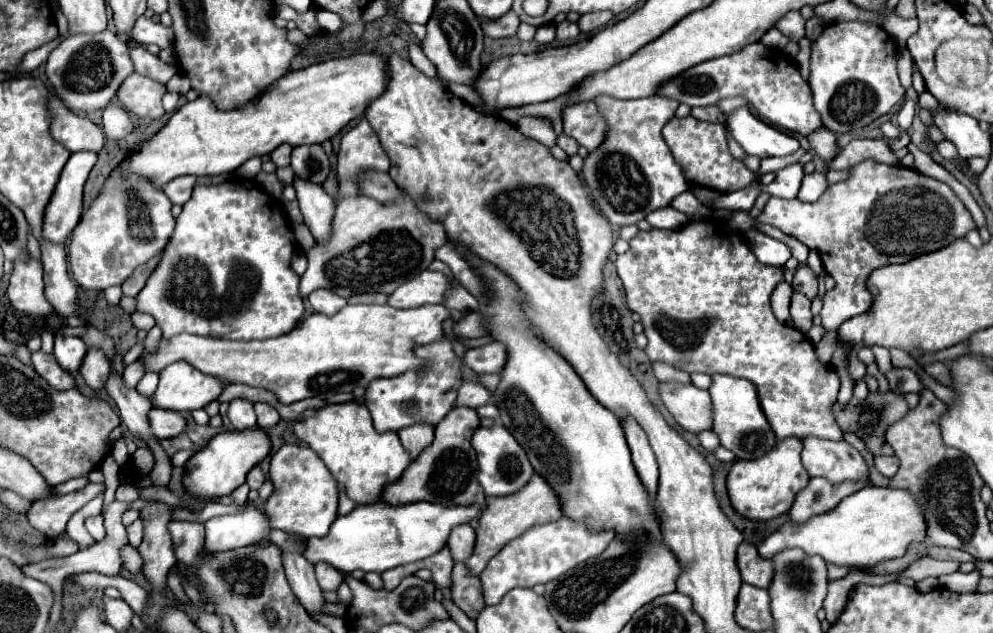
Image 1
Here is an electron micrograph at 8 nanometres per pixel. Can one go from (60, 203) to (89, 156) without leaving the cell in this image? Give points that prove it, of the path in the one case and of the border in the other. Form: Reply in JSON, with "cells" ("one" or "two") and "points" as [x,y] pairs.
{"cells":"one","points":[[73,180]]}

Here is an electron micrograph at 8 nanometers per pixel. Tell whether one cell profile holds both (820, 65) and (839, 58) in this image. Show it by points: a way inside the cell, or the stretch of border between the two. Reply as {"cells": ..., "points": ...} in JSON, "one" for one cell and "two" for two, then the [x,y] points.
{"cells":"one","points":[[831,67]]}

